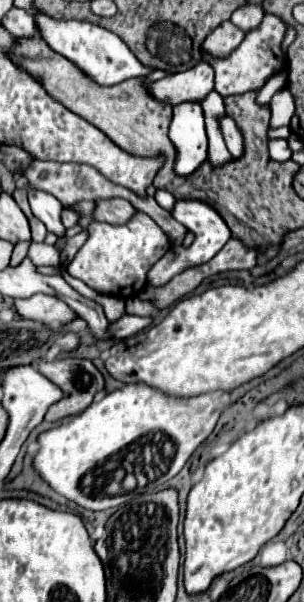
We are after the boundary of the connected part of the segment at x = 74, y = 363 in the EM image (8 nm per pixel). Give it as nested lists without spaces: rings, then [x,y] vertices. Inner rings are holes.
[[[54,359],[54,361],[40,361],[38,371],[58,385],[64,397],[54,403],[48,413],[46,421],[58,421],[68,415],[78,415],[84,407],[88,407],[98,391],[104,389],[104,379],[100,371],[88,359]]]

